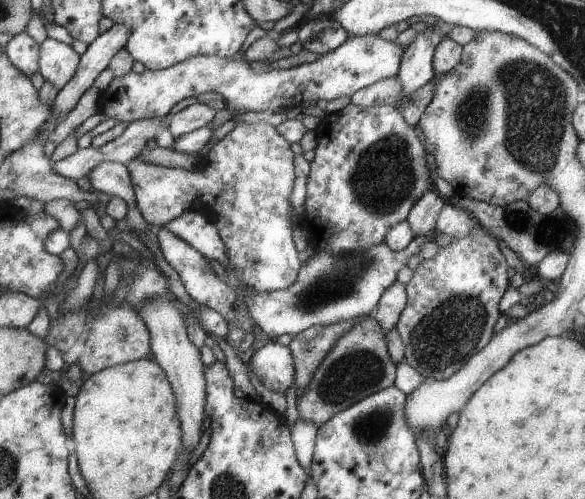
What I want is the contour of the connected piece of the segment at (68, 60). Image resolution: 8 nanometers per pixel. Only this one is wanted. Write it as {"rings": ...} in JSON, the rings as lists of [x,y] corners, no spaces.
{"rings":[[[47,38],[39,46],[39,71],[45,80],[62,89],[76,74],[80,56],[72,46]]]}

